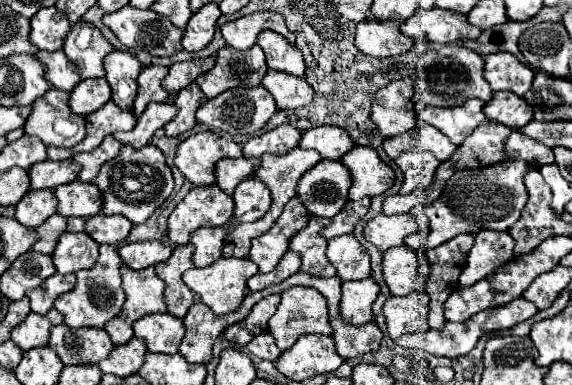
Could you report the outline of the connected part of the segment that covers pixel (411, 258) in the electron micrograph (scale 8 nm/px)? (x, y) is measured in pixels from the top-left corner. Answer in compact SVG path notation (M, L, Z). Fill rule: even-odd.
M409 246L389 248L383 254L383 278L393 296L405 296L415 290L417 268L421 252L413 252Z

